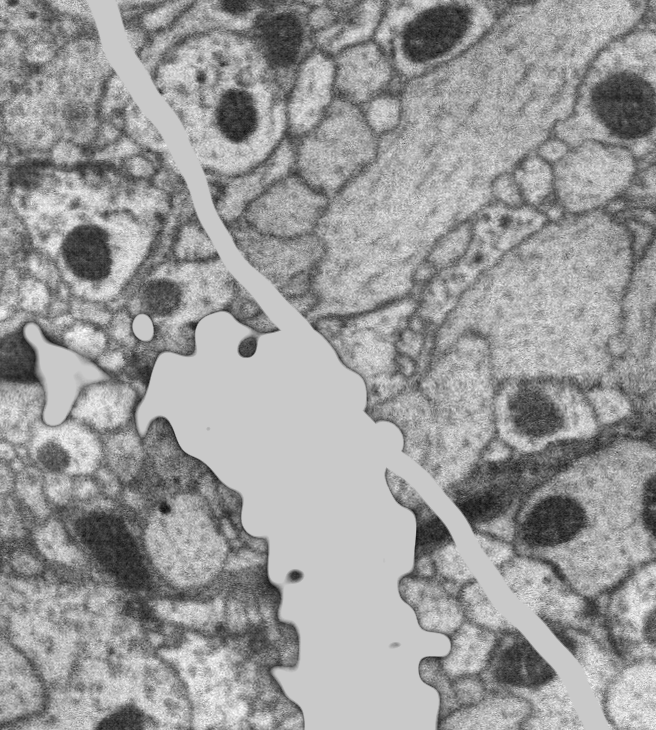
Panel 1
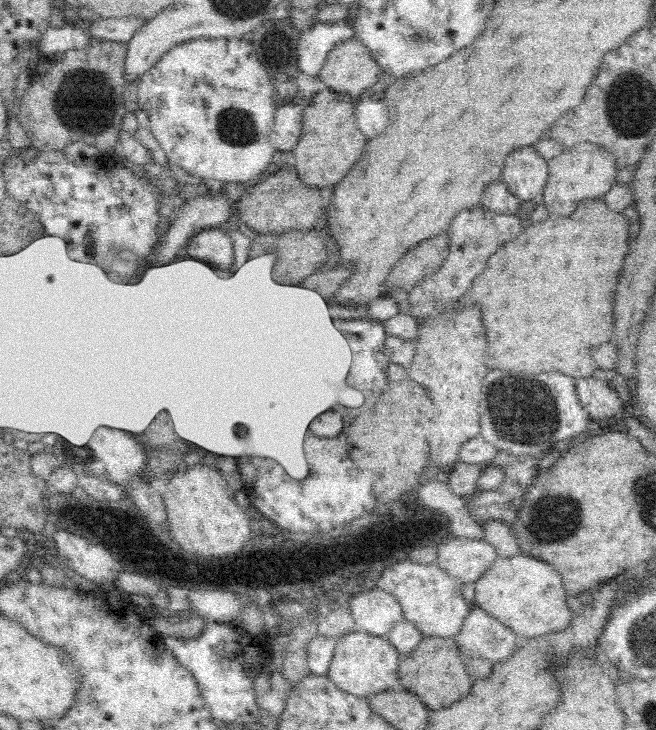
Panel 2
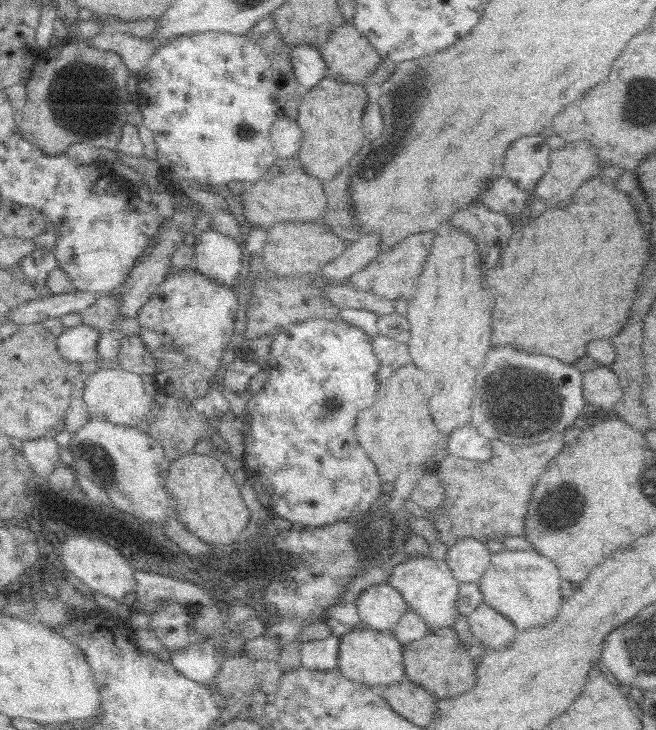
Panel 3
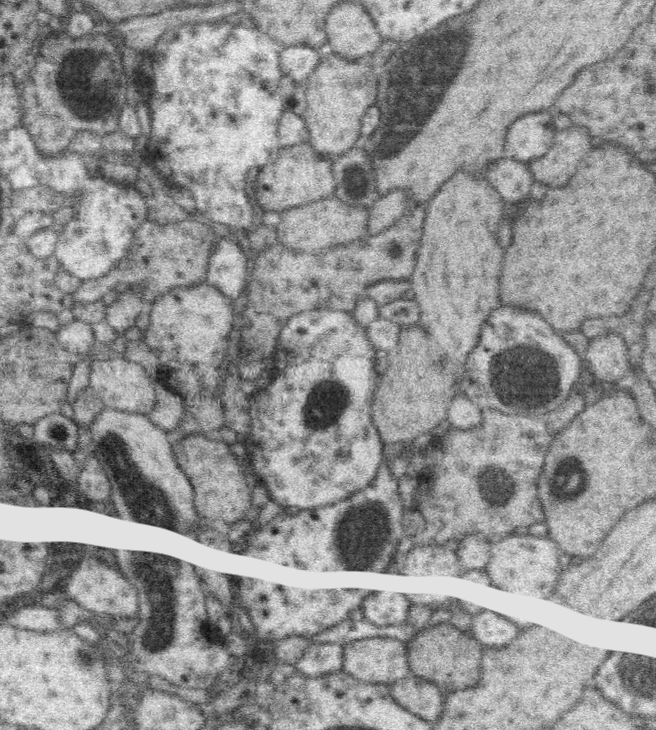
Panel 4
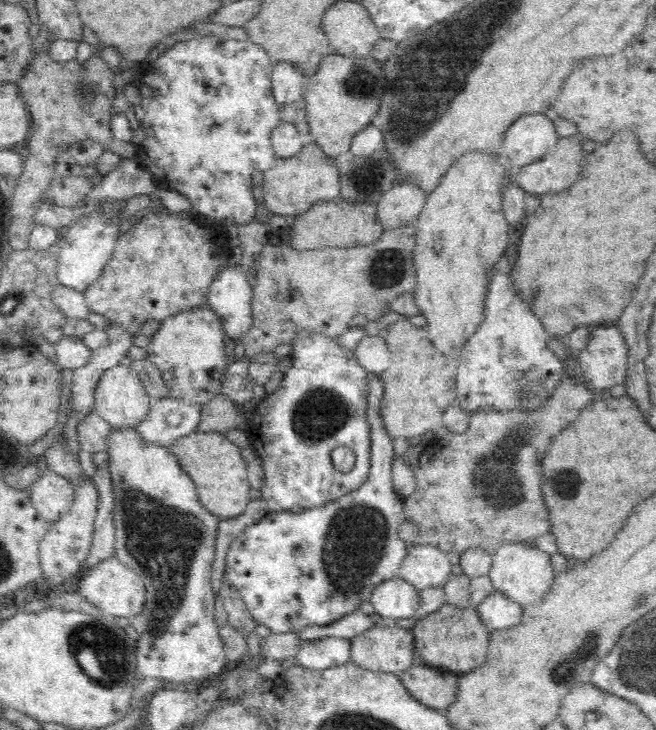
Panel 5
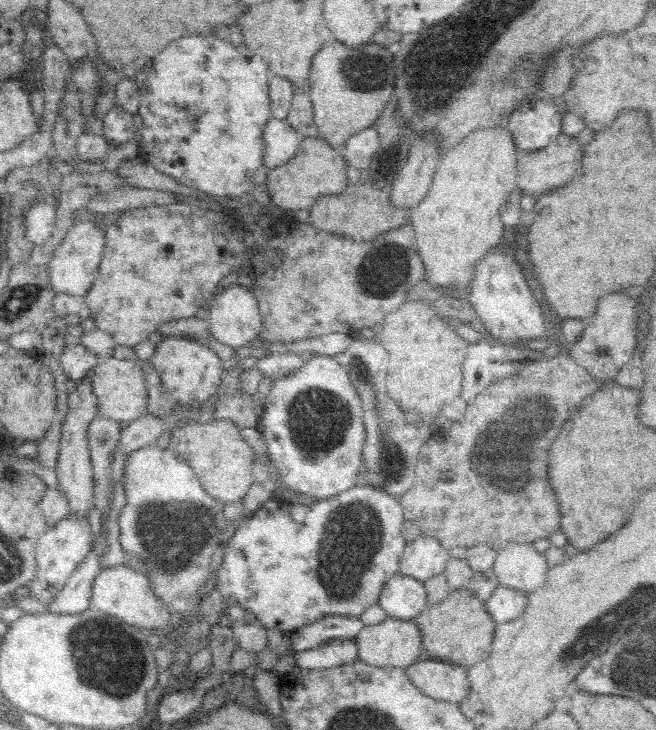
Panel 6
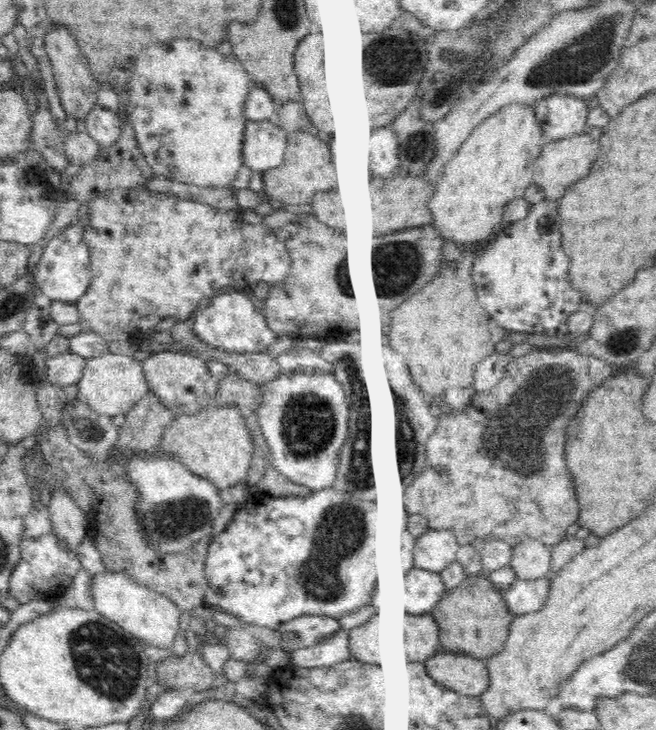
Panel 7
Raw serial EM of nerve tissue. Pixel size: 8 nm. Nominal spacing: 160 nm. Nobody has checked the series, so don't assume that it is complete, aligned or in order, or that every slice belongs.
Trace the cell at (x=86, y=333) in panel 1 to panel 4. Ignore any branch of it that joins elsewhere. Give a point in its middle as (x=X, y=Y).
(x=77, y=337)

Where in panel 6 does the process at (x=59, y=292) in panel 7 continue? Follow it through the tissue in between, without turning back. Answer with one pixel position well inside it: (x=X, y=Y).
(x=74, y=267)

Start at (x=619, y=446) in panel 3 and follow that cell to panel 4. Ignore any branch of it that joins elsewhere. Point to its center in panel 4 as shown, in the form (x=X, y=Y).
(x=579, y=507)

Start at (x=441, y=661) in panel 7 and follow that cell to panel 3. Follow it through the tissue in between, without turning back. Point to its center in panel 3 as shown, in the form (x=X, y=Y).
(x=415, y=703)

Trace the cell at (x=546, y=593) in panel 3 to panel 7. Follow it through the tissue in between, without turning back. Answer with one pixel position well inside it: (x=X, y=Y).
(x=530, y=560)

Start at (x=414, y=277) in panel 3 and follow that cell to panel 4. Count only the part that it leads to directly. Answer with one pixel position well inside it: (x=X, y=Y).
(x=281, y=285)

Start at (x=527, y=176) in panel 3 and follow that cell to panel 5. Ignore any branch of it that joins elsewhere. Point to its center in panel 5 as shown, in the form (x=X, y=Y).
(x=529, y=139)

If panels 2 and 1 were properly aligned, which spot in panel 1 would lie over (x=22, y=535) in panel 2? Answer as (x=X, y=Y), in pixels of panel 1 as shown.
(x=13, y=541)

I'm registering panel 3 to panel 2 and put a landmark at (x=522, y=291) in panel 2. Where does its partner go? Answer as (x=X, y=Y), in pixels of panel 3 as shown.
(x=522, y=291)

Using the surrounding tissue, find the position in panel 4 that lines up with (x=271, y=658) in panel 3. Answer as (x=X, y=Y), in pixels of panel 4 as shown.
(x=269, y=668)

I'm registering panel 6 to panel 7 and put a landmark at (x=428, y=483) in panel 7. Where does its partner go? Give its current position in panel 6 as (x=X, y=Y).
(x=416, y=484)

